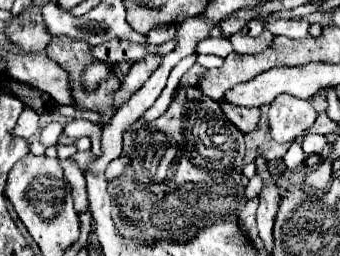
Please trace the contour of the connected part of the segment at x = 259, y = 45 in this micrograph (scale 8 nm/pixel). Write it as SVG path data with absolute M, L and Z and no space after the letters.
M267 30L257 37L250 37L238 31L230 38L230 42L234 46L234 52L238 52L238 54L256 54L256 52L266 50L273 38L274 36Z

